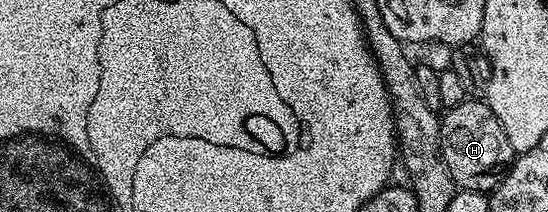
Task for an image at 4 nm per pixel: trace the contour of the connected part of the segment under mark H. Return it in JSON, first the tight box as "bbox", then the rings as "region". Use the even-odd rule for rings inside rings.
{"bbox":[440,100,515,190],"region":[[[466,100],[448,107],[440,115],[440,121],[442,158],[456,185],[463,190],[494,190],[512,166],[515,152],[488,101]]]}

